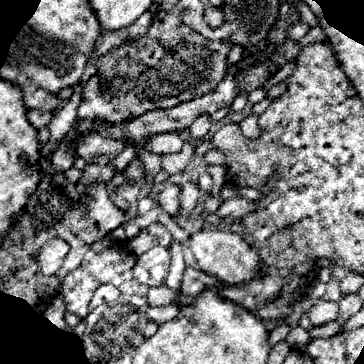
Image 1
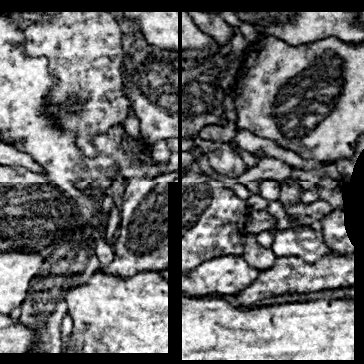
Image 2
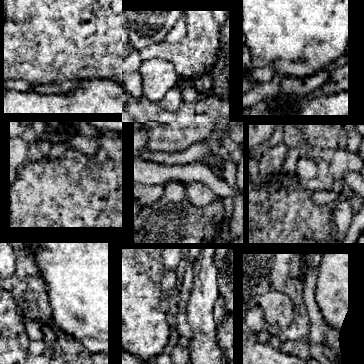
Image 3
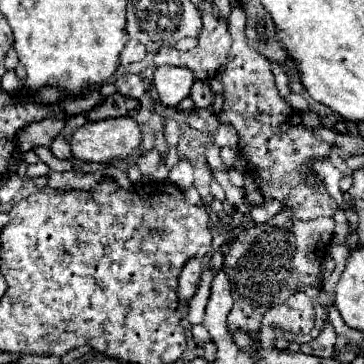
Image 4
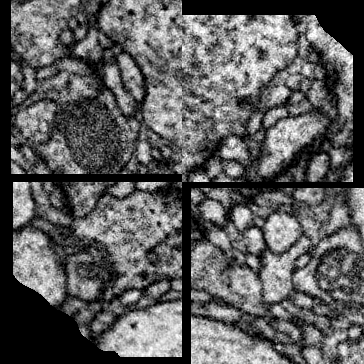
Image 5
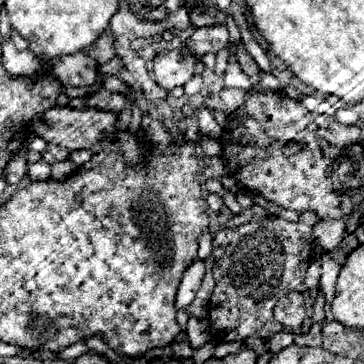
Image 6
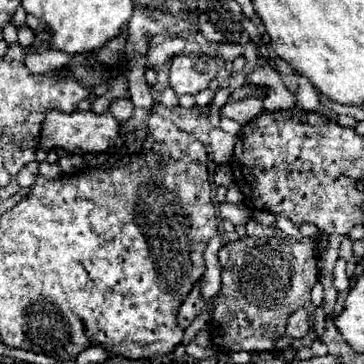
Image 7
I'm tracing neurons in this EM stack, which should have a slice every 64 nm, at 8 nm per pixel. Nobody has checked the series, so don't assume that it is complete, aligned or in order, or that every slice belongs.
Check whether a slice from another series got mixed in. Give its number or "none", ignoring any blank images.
2

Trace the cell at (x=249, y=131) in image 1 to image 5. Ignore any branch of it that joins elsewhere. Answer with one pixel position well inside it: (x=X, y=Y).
(x=133, y=86)

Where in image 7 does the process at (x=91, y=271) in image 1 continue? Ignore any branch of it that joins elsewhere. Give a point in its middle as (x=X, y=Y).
(x=226, y=52)

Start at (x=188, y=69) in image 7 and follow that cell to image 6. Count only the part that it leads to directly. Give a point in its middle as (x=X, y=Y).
(x=173, y=68)

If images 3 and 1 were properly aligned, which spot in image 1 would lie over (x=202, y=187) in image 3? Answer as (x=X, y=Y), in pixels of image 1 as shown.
(x=112, y=86)

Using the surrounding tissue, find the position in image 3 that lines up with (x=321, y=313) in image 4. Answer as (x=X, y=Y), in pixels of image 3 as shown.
(x=299, y=313)

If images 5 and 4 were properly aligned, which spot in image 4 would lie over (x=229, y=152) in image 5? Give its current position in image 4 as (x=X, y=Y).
(x=139, y=170)

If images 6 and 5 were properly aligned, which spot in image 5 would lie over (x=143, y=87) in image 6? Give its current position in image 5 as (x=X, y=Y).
(x=291, y=201)

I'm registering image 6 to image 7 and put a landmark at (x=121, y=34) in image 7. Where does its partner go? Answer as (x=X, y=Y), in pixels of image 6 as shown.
(x=106, y=29)

